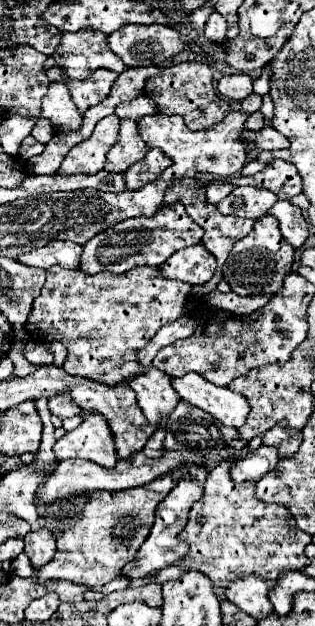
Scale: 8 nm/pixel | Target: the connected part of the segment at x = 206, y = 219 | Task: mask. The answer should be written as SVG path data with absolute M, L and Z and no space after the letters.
M182 179L182 181L176 181L170 189L168 189L168 193L166 193L166 197L164 197L164 203L162 205L170 205L170 203L174 203L174 201L180 201L180 203L184 203L184 207L186 207L186 211L188 211L188 215L204 229L204 247L216 257L216 261L218 261L218 271L216 271L216 275L214 275L214 279L212 281L208 281L204 285L195 285L192 288L193 296L205 296L208 293L216 290L216 285L218 285L218 281L222 279L222 271L220 271L220 267L222 267L222 263L224 263L224 259L228 257L228 253L230 253L230 249L232 249L232 245L234 245L234 241L238 241L238 239L242 239L242 237L246 237L246 233L252 229L252 225L254 225L254 221L252 219L240 219L240 217L232 217L232 215L222 215L218 209L216 209L216 205L210 205L210 203L204 203L204 191L192 191L190 187L196 187L198 185L198 181L190 181L190 179Z

